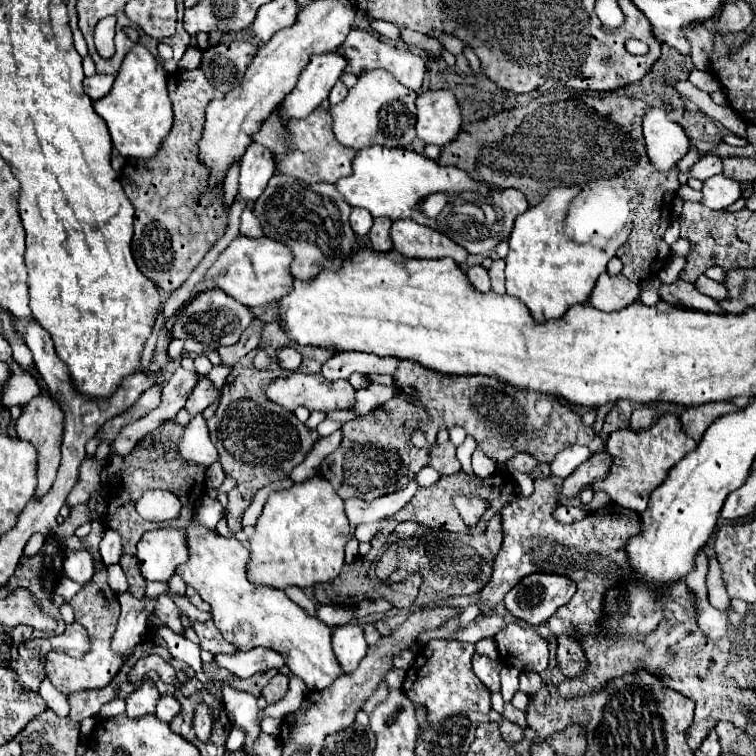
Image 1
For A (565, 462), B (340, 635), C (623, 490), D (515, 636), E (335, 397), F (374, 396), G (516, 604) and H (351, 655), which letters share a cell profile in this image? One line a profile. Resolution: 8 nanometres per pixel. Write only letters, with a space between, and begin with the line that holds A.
A
B H
C
D
E
F
G

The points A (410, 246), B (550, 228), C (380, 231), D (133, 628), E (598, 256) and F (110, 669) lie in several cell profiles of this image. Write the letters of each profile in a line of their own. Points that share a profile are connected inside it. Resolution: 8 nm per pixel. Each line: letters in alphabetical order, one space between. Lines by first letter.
A
B E
C
D
F

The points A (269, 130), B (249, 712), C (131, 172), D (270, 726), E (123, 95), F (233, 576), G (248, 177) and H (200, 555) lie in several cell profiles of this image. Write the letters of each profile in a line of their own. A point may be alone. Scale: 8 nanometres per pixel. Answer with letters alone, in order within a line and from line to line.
A
B
C
D
E
F H
G

